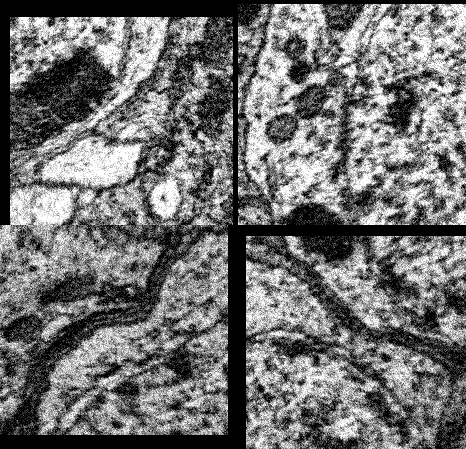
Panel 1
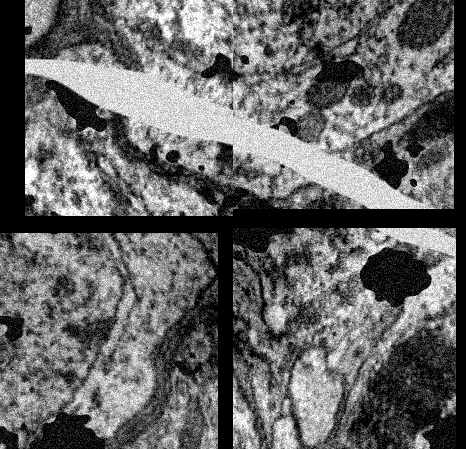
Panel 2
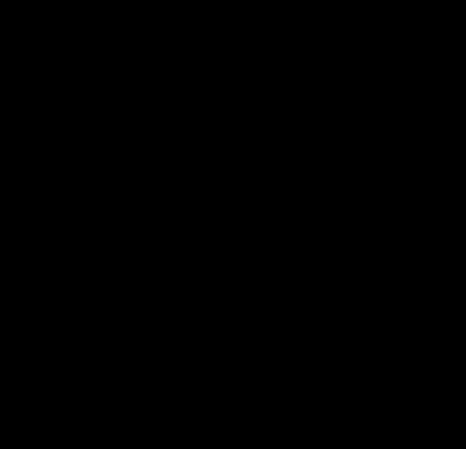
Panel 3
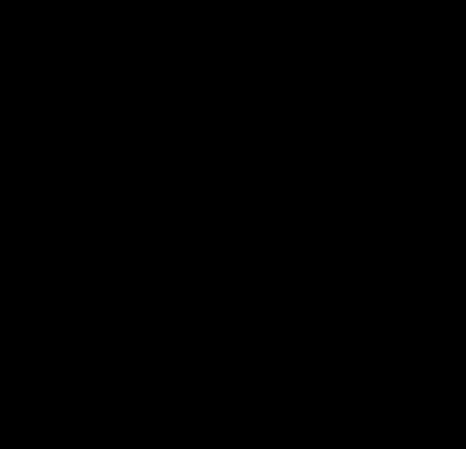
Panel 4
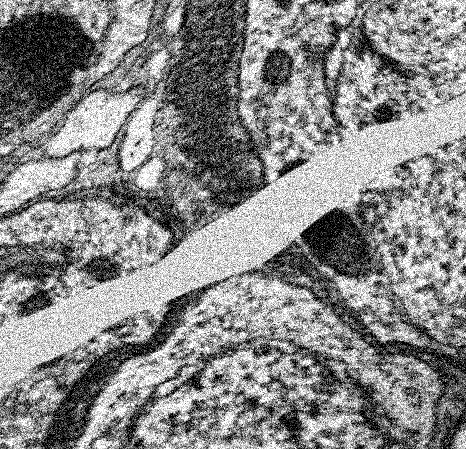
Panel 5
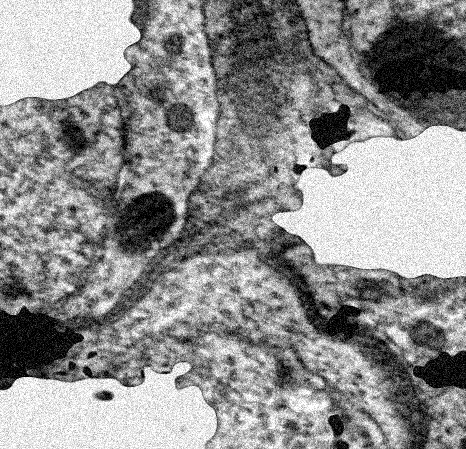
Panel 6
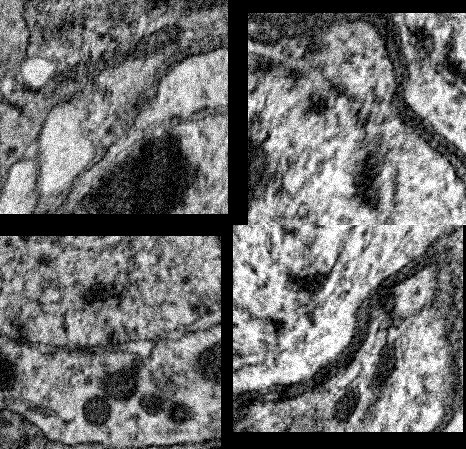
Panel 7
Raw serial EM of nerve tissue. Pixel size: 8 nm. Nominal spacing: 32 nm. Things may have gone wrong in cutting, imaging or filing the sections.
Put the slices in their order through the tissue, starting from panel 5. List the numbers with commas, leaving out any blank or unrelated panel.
5, 6, 1, 7, 2

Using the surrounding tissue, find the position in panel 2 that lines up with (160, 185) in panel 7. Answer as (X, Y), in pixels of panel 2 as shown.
(423, 379)

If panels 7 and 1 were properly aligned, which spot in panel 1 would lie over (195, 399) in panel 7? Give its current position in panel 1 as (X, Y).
(309, 29)

